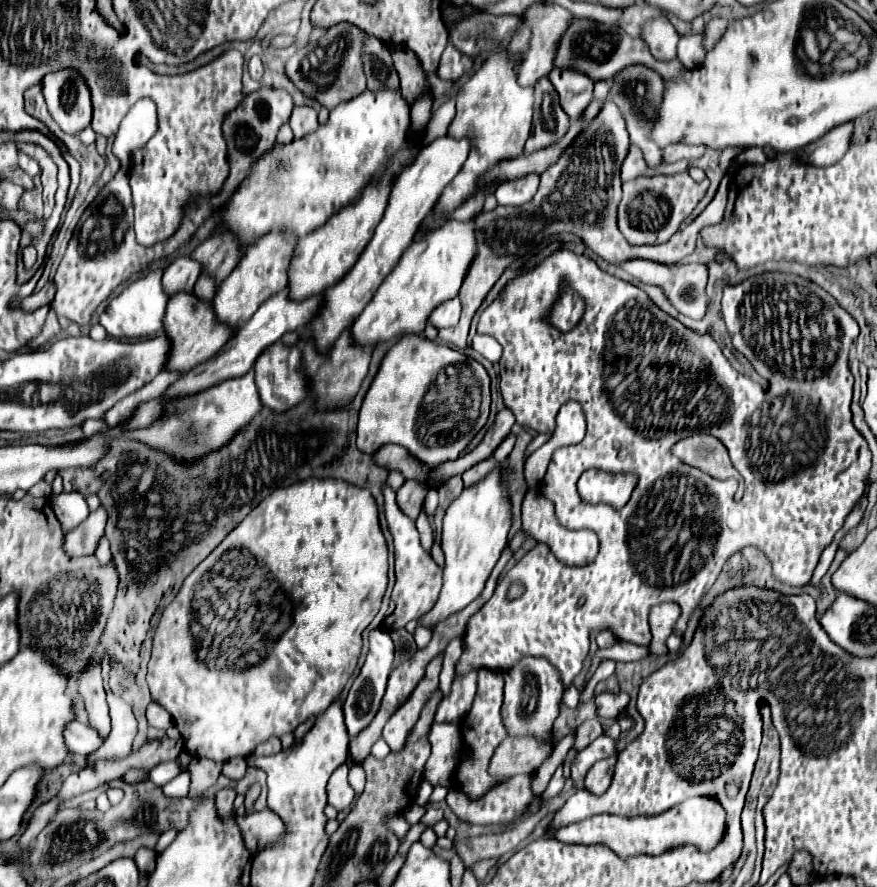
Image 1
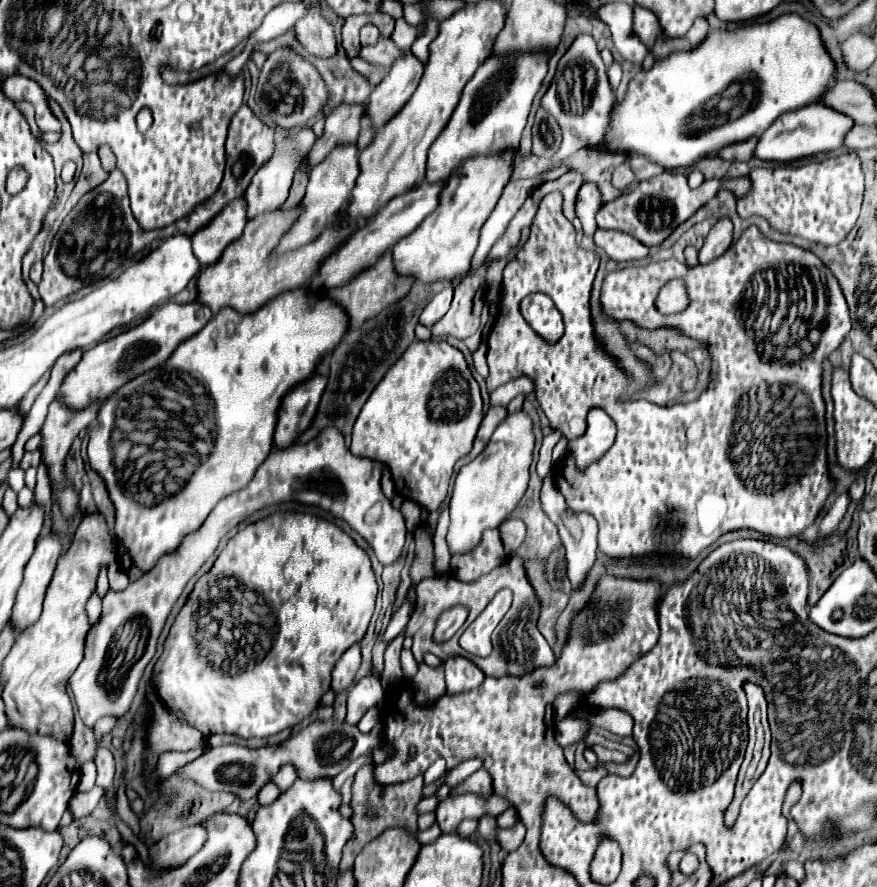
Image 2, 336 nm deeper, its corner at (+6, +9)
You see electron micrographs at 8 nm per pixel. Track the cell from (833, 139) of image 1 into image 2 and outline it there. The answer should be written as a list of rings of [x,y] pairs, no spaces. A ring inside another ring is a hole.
[[[750,138],[746,142],[732,144],[726,150],[720,150],[718,154],[726,160],[750,160],[754,158],[754,150],[756,150],[756,138]]]

